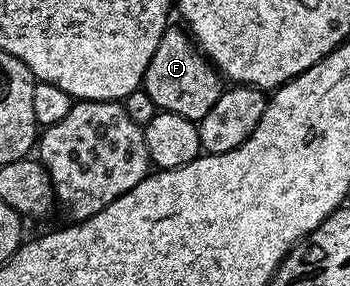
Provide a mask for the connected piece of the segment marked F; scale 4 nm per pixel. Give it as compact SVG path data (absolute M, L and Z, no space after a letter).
M171 25L161 37L157 53L153 53L153 61L149 61L149 69L145 69L141 90L152 99L159 111L177 113L186 119L198 121L209 113L209 109L213 109L225 87L219 72L195 46L190 34L183 29L178 31L175 25Z

